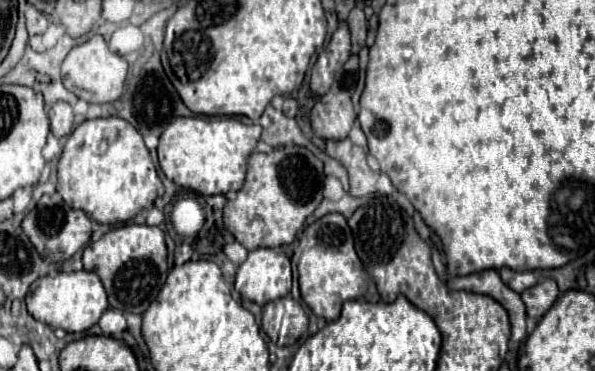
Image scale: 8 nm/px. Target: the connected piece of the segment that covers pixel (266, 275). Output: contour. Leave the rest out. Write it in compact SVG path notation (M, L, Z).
M281 247L278 248L257 248L251 250L247 260L237 268L237 280L235 280L235 290L251 300L257 302L259 306L283 298L291 292L292 270L290 259L285 255Z

